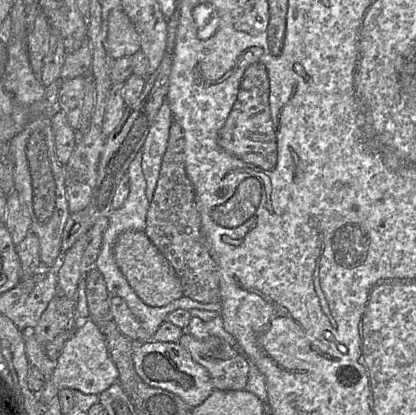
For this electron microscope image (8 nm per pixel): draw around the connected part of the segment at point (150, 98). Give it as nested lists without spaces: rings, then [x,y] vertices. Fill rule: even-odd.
[[[166,52],[159,67],[147,75],[145,86],[136,102],[125,106],[125,113],[117,127],[106,137],[97,168],[97,177],[89,204],[81,211],[70,213],[62,233],[62,254],[67,251],[83,234],[87,234],[95,222],[112,212],[112,201],[117,186],[128,171],[130,163],[142,149],[150,128],[164,103],[170,83],[173,52]]]

